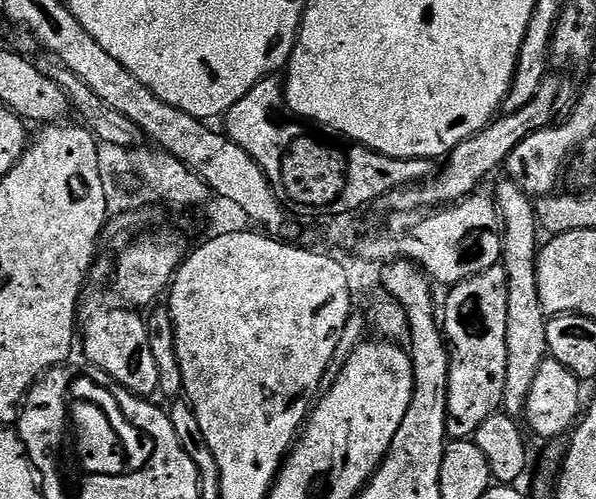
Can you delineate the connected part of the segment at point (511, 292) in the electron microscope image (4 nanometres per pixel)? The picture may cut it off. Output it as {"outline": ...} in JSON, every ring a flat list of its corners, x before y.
{"outline":[[503,181,496,187,494,202,500,214,500,226,504,240,502,266,508,278,506,289,506,389,503,410,513,417,524,414,524,406,530,395,530,385,538,369,549,358,546,341,546,325,549,316,544,310,538,293,536,256,538,254,538,224,533,200,517,183]]}

